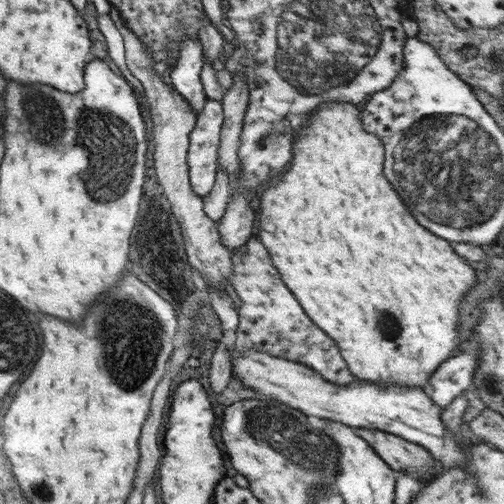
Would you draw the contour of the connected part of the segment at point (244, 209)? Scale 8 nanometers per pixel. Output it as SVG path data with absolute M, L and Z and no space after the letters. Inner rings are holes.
M240 193L231 195L231 201L225 210L225 215L217 222L217 230L221 236L221 243L234 251L246 243L254 228L254 211L247 198Z

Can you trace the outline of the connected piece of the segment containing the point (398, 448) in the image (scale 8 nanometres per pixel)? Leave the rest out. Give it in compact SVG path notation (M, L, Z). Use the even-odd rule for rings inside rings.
M357 428L354 431L394 471L414 475L426 482L440 473L441 467L423 446L383 430Z

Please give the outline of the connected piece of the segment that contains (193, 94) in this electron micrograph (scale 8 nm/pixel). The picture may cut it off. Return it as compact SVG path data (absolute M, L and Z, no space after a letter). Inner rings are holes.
M188 37L182 42L180 58L173 68L166 73L166 79L174 90L177 90L198 114L207 96L200 78L204 66L203 46L199 39Z

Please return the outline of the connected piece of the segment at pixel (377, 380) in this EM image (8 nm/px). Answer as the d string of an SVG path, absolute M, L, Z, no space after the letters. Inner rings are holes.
M330 101L318 105L313 116L301 128L301 133L293 145L293 157L288 168L282 172L278 180L282 182L270 182L270 186L260 196L258 208L258 235L256 238L268 248L272 266L278 270L281 279L288 290L297 298L304 312L310 320L332 338L338 346L339 354L344 358L348 370L356 380L370 381L374 385L400 385L401 387L418 387L430 394L429 379L432 374L442 366L444 360L452 358L458 353L458 332L456 332L456 320L458 320L458 304L460 298L476 284L476 272L466 263L466 260L457 255L450 242L438 235L430 234L427 228L414 220L415 216L408 212L408 208L402 204L386 176L382 174L385 161L385 148L380 138L369 133L360 119L360 111L354 103L342 101ZM360 302L372 302L370 308L364 308L358 318Z

